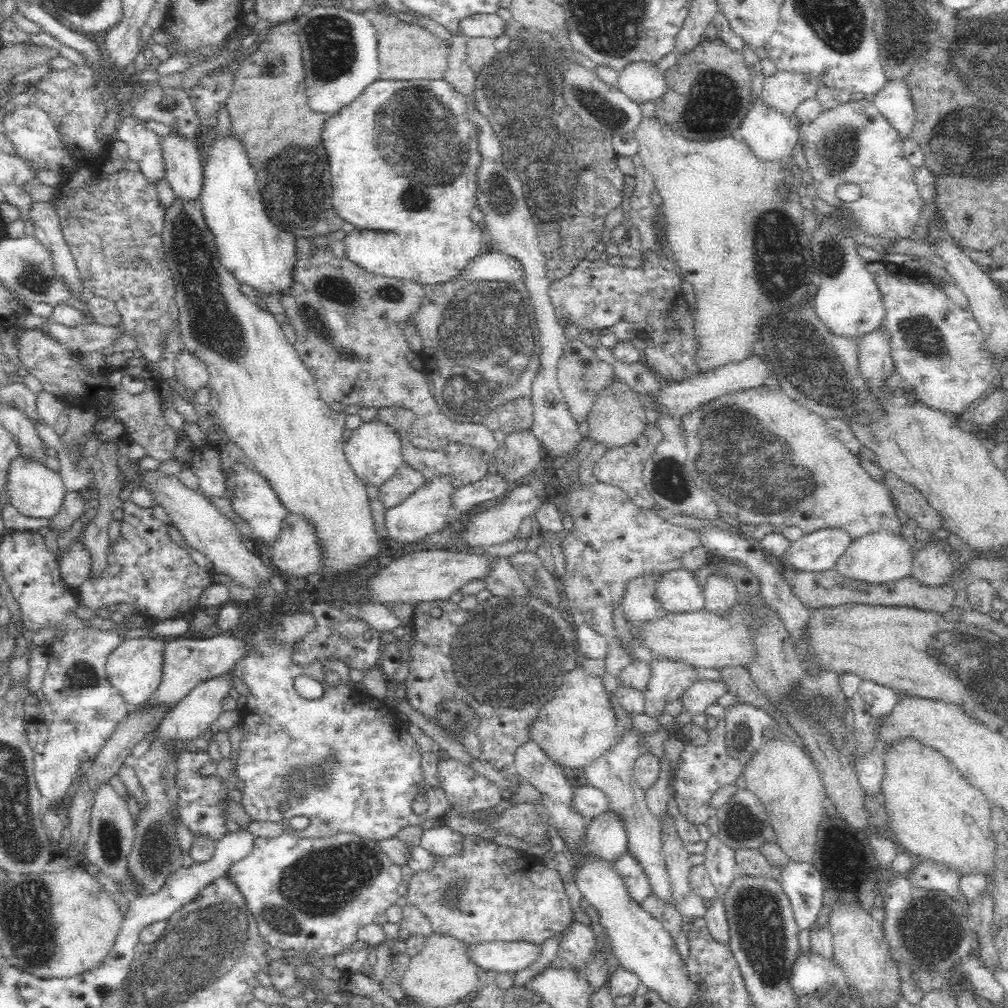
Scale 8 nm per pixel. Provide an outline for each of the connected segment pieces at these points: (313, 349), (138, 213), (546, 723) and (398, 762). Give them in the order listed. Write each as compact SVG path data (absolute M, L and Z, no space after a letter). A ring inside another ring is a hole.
M296 239L297 263L295 270L295 285L290 296L285 296L281 304L285 315L289 318L297 333L293 344L302 364L308 369L315 385L319 388L321 400L330 405L340 402L342 406L359 406L360 408L375 408L386 412L390 407L406 409L412 412L412 420L406 432L406 439L416 448L435 451L450 443L460 443L472 447L481 454L496 456L499 444L494 439L493 431L482 423L458 424L448 419L434 397L430 395L424 373L411 368L405 359L409 352L408 341L404 338L404 327L412 321L418 312L425 292L423 285L418 283L393 279L366 272L348 258L335 257L328 247L314 249L310 239Z
M123 168L113 175L107 175L105 181L86 186L70 197L55 211L62 221L62 230L66 242L70 245L79 273L84 284L93 295L112 301L121 314L120 327L137 342L147 362L156 362L162 355L162 338L170 324L178 318L175 303L175 282L173 272L165 259L163 236L166 216L161 208L157 188L146 182L140 171Z
M580 667L570 671L561 679L561 686L552 700L536 712L534 720L526 726L526 731L528 731L528 740L538 745L548 759L556 763L558 767L570 768L570 770L582 770L582 768L584 770L606 751L614 748L620 738L613 702L603 688L601 677L590 676Z
M296 607L294 612L292 610L290 613L278 616L274 622L273 620L274 618L262 618L262 621L265 622L264 626L256 628L256 630L250 630L250 632L245 632L240 629L238 634L233 634L233 638L240 641L240 647L242 647L242 654L238 656L238 660L236 660L236 664L234 664L232 668L233 673L235 678L249 689L249 695L247 696L244 710L240 710L241 718L239 719L239 725L242 727L243 734L240 742L236 771L234 772L236 772L239 778L244 782L244 790L242 790L239 804L244 808L246 813L248 813L251 820L282 824L285 833L298 839L310 838L312 840L328 840L328 838L334 838L334 836L348 834L350 836L356 836L361 840L370 840L376 843L391 837L396 837L396 834L398 834L401 828L408 825L420 825L423 821L428 819L442 818L446 814L446 810L450 810L451 808L450 801L440 784L426 786L421 765L421 750L414 738L412 738L412 735L406 730L402 719L399 717L399 713L388 708L382 700L377 700L366 694L366 691L361 687L352 685L352 681L349 678L350 667L340 660L317 660L307 667L298 667L298 665L294 665L294 663L290 661L288 650L290 650L292 642L315 628L315 619L311 612ZM302 675L310 676L310 678L313 678L322 685L324 694L321 698L306 700L296 692L294 689L294 679ZM418 796L424 796L426 802L428 802L428 808L426 808L426 812L422 812L422 814L416 814L416 812L412 810L412 802L416 802ZM279 802L288 802L288 810L278 809Z

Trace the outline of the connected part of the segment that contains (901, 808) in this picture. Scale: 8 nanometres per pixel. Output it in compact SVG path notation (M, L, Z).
M900 736L894 742L880 746L882 757L881 794L886 811L889 834L901 850L915 856L923 854L936 862L961 868L961 872L982 871L990 877L994 868L994 847L991 834L992 807L984 795L976 790L940 750L922 744L913 736Z

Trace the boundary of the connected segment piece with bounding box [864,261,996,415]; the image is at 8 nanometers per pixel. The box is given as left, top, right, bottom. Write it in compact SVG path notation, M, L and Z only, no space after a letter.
M882 261L866 262L864 269L876 283L882 297L885 314L879 330L886 334L890 345L894 372L917 392L916 399L922 404L949 415L964 412L976 398L986 392L988 384L992 384L996 375L996 371L990 369L981 356L982 331L971 311L958 307L942 288L934 287L929 276L918 269Z

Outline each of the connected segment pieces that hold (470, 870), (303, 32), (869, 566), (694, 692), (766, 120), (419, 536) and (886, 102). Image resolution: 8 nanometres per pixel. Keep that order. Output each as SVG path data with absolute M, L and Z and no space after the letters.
M460 834L460 836L460 848L458 848L456 854L448 854L448 856L434 855L434 862L432 862L430 868L414 872L407 878L408 889L407 894L404 896L405 903L410 905L410 907L418 909L430 921L432 935L450 937L450 939L456 939L456 941L460 941L464 945L476 944L478 942L512 941L528 943L534 945L534 947L541 948L546 940L550 940L552 936L560 934L572 922L572 911L568 896L564 891L562 877L560 877L558 871L553 870L553 867L550 869L541 869L542 857L526 853L525 851L514 848L514 846L500 846L500 844L494 842L493 838L482 838L482 836L474 836L474 834L464 834L464 836Z
M312 2L293 21L298 25L307 108L325 119L339 115L366 92L366 87L379 80L376 35L370 27L369 14L335 4L322 6Z
M872 533L852 541L843 556L836 562L838 575L853 582L862 582L869 586L884 586L890 582L902 580L911 574L910 546L903 537L888 533Z
M698 679L683 695L681 701L684 705L684 712L676 717L680 726L692 721L692 718L702 712L706 707L711 706L716 700L727 693L726 686L721 682L712 682L708 679Z
M759 100L752 108L752 112L746 116L746 120L742 122L742 138L746 142L748 149L756 156L758 161L768 163L784 163L790 170L795 170L792 167L792 154L796 144L798 143L798 132L797 128L791 126L788 120L780 114L775 114L770 110L767 110L762 102Z
M434 479L421 486L400 504L389 508L385 512L385 526L391 540L395 544L404 546L420 546L424 544L424 538L430 534L436 534L438 530L445 528L447 524L448 508L450 508L450 494L453 490L444 479Z
M904 81L900 84L885 84L880 93L874 96L872 104L890 123L901 142L912 138L915 131L915 113Z

